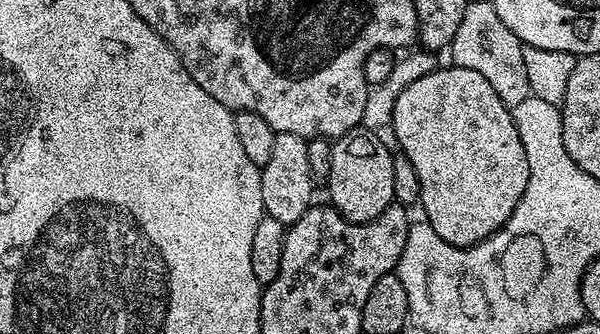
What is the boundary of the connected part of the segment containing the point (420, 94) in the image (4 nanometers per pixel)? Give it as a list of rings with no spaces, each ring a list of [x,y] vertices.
[[[455,65],[447,66],[439,66],[432,73],[420,77],[420,81],[412,81],[412,85],[408,85],[408,89],[404,89],[404,93],[400,93],[394,110],[392,132],[394,131],[395,137],[398,138],[397,150],[406,155],[408,161],[412,161],[412,165],[416,169],[416,177],[420,177],[420,193],[422,194],[420,207],[426,210],[425,222],[430,223],[432,229],[436,229],[436,233],[440,233],[440,237],[444,237],[444,241],[448,241],[457,247],[471,247],[482,239],[495,235],[512,217],[512,213],[524,197],[524,189],[528,185],[528,177],[530,176],[528,173],[528,157],[524,153],[524,141],[520,141],[520,133],[514,124],[511,108],[506,107],[504,101],[497,96],[496,90],[492,89],[492,85],[473,69]]]

